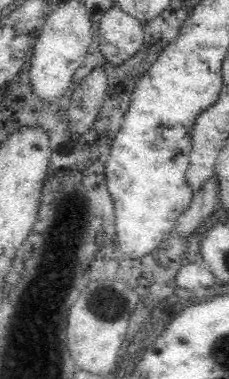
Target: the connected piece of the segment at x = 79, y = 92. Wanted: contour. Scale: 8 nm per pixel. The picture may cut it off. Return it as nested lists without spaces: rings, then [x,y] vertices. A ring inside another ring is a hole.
[[[94,68],[74,90],[66,114],[68,130],[71,134],[80,136],[92,128],[92,124],[100,115],[106,94],[108,94],[108,77],[101,68]]]

